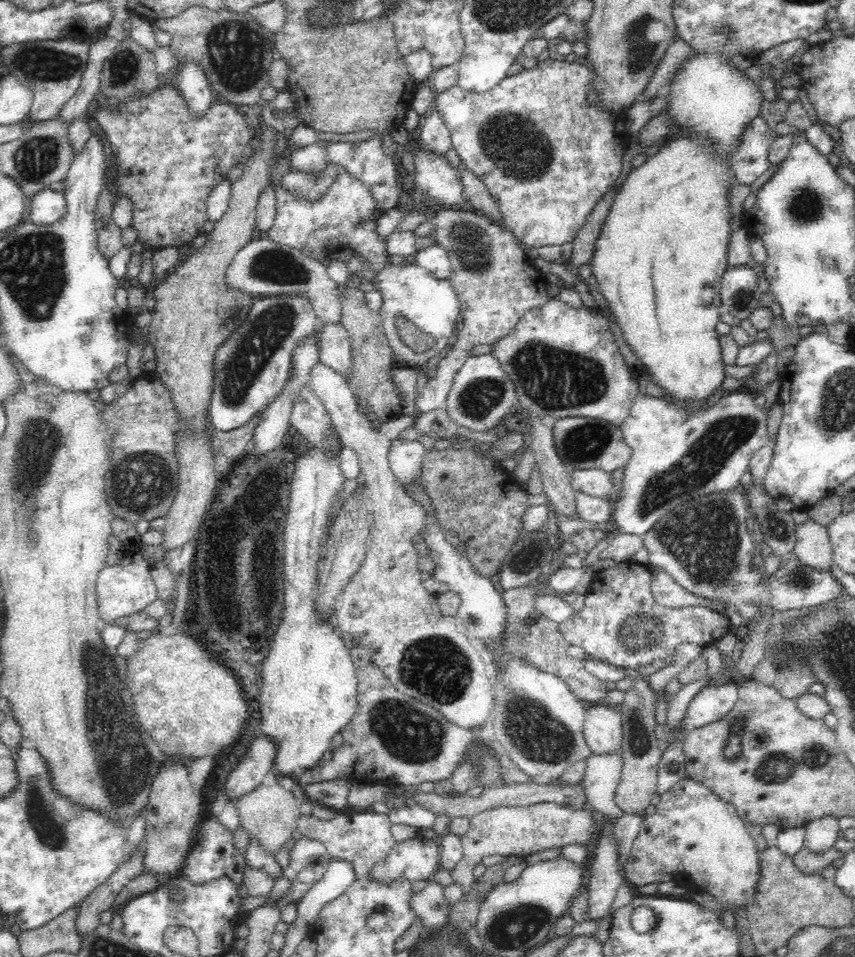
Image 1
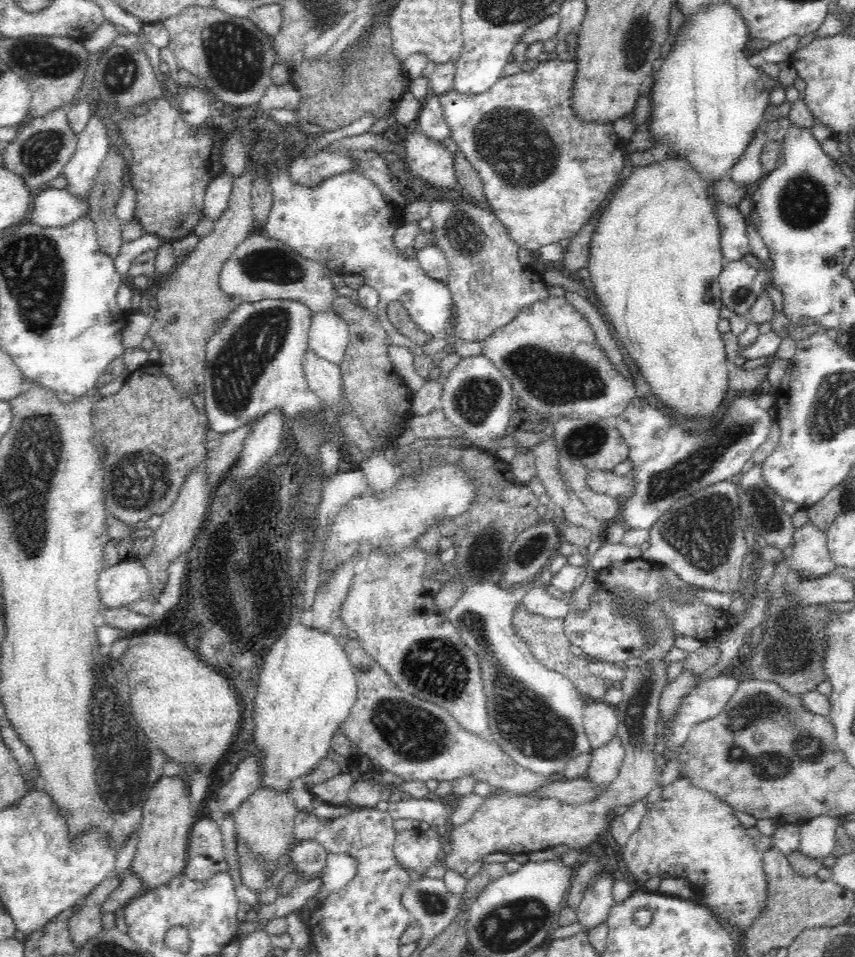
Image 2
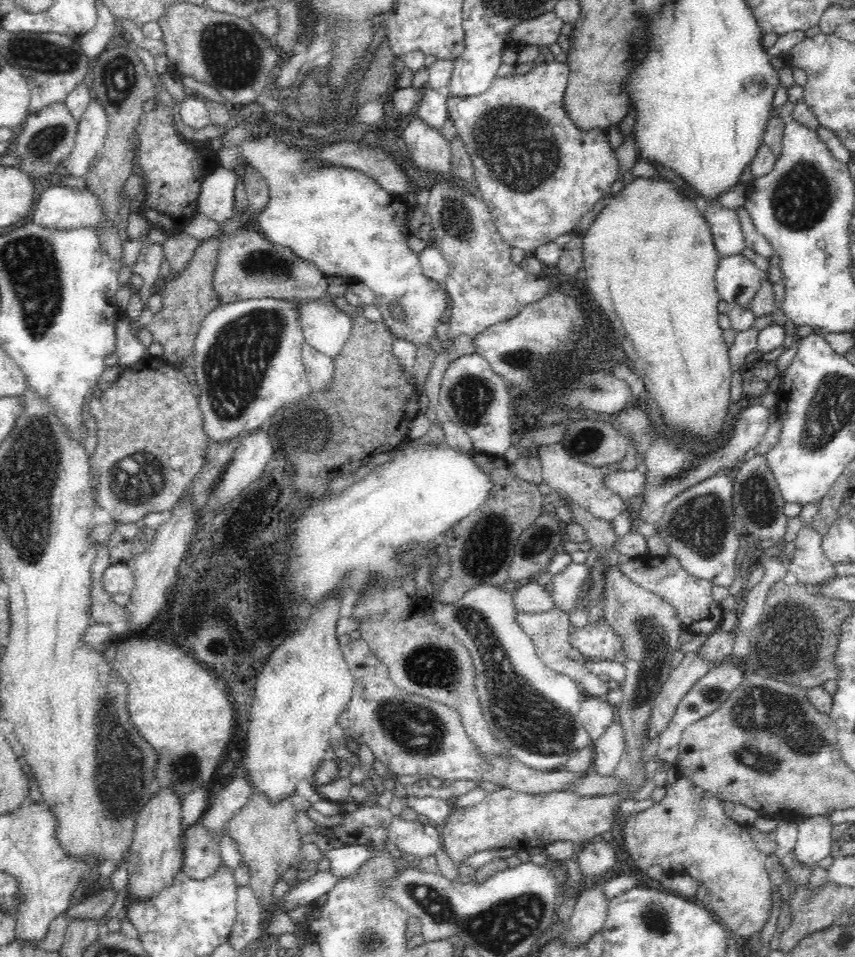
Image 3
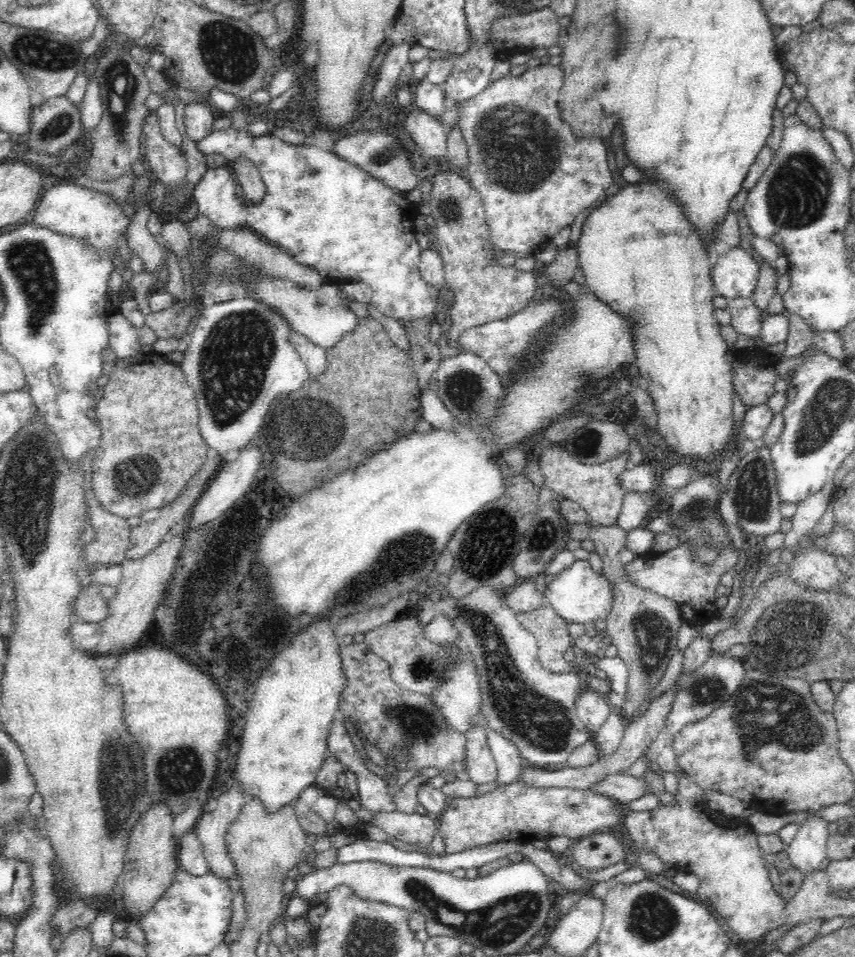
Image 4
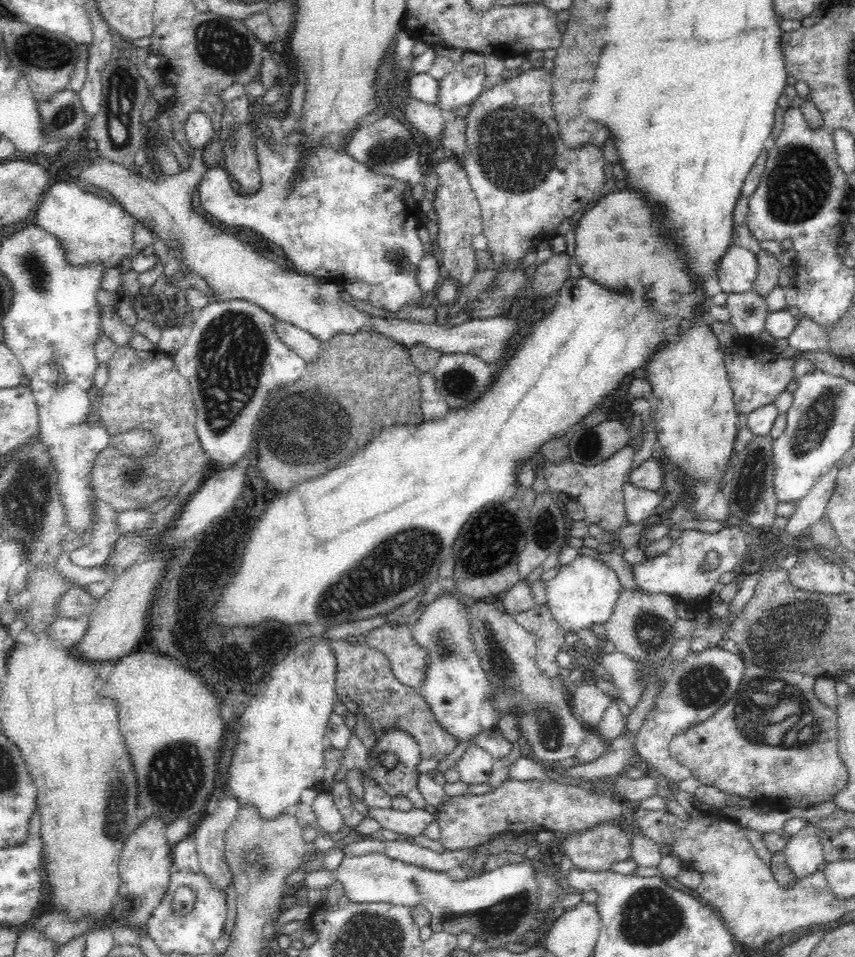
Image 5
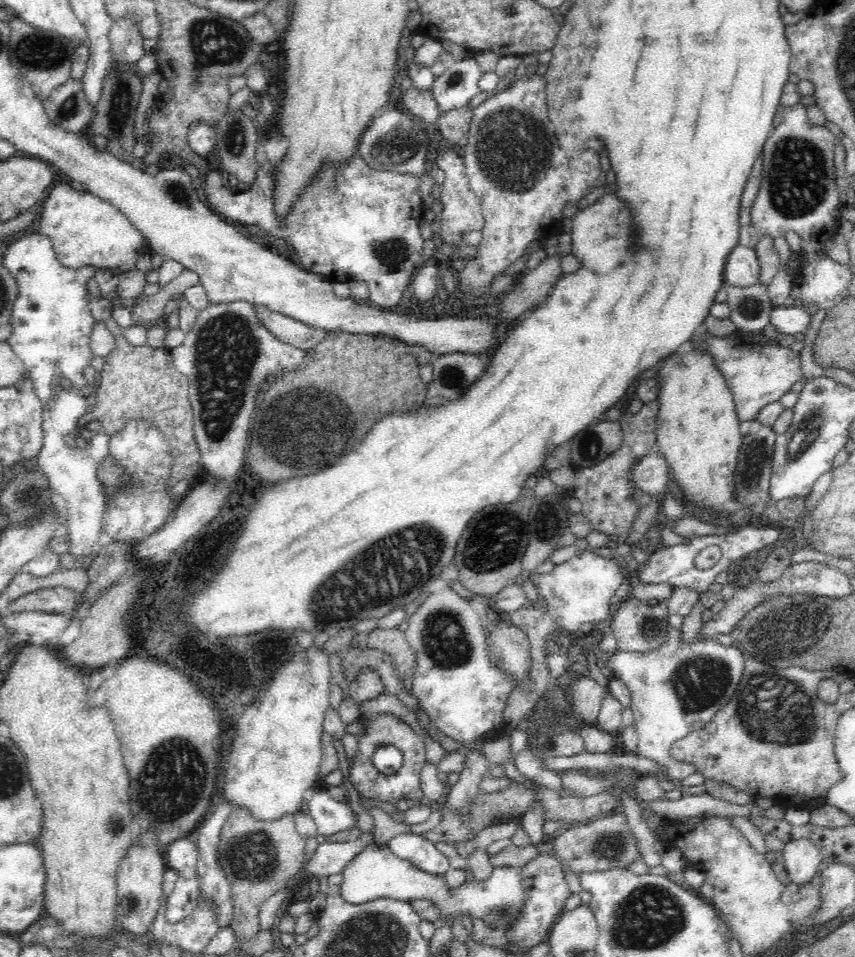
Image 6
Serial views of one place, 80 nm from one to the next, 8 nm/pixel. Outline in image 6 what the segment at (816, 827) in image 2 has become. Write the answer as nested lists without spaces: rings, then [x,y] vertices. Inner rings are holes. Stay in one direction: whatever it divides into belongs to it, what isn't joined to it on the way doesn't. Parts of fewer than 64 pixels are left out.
[[[808,837],[785,843],[782,854],[792,883],[808,883],[820,872],[818,866],[823,861],[820,849]]]

